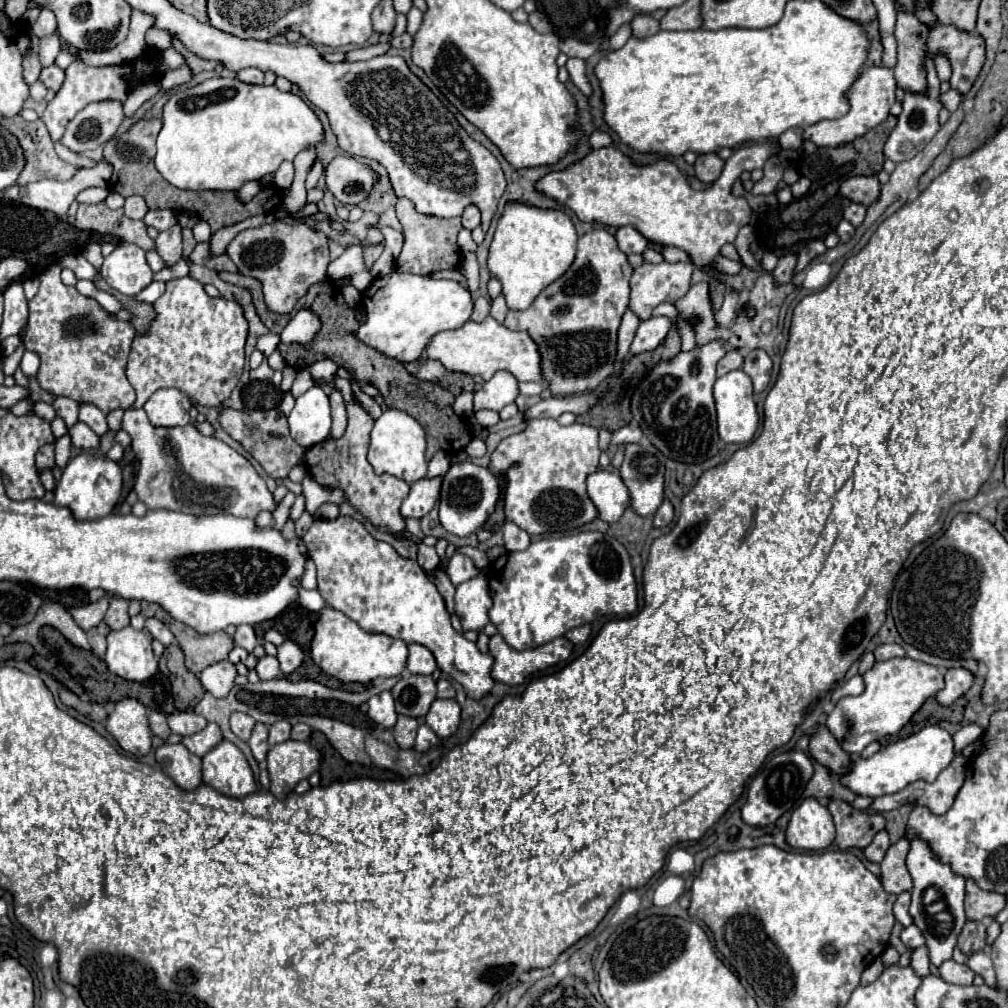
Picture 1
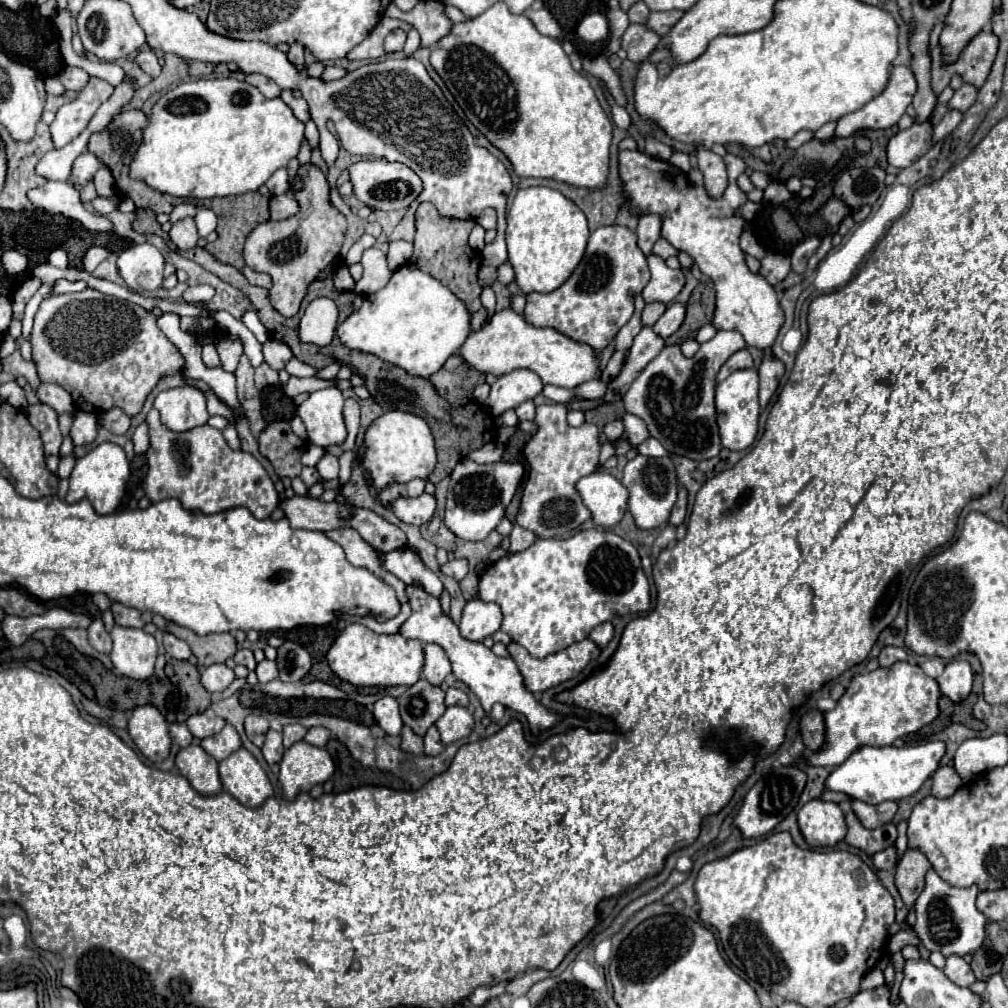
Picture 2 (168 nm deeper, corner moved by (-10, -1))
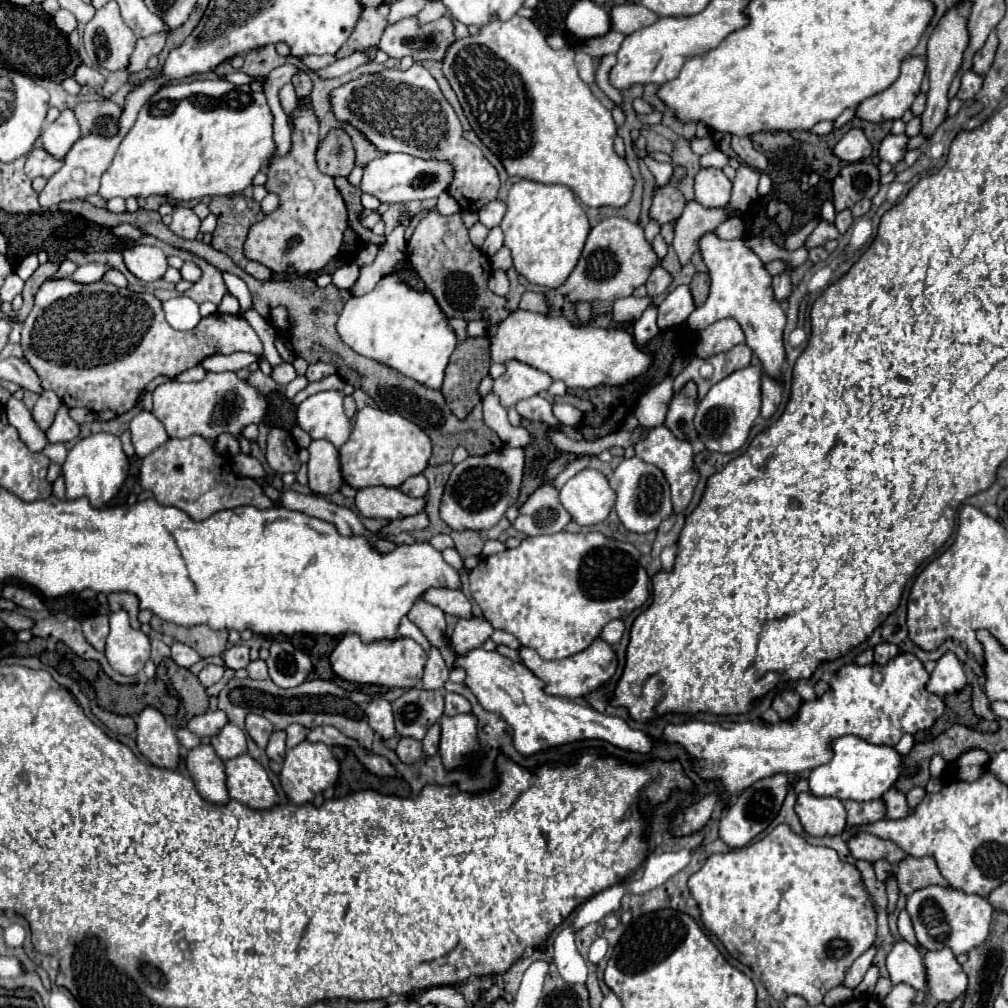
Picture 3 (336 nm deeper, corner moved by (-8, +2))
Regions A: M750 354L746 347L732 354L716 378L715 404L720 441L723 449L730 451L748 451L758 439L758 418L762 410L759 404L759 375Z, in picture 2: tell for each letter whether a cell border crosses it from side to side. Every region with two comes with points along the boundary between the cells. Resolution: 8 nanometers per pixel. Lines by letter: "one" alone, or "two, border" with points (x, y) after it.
A: two, border (752, 367), (736, 369), (717, 383)

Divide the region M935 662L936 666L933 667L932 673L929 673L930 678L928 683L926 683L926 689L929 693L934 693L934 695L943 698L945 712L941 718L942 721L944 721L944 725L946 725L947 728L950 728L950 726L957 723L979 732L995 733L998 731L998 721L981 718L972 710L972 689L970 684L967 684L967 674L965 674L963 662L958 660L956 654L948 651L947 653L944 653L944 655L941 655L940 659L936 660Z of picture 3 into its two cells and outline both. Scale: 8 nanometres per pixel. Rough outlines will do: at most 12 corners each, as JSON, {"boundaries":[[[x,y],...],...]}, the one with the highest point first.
{"boundaries":[[[948,651],[936,660],[926,683],[945,698],[967,686],[963,662]],[[971,686],[943,698],[944,725],[995,733],[998,721],[972,710]]]}

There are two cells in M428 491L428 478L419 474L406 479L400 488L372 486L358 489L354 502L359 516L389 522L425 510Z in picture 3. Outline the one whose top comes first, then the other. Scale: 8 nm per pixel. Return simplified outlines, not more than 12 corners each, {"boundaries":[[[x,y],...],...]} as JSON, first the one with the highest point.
{"boundaries":[[[425,474],[402,483],[400,491],[410,497],[425,498],[429,481]],[[372,486],[354,497],[361,517],[395,521],[425,510],[425,498]]]}

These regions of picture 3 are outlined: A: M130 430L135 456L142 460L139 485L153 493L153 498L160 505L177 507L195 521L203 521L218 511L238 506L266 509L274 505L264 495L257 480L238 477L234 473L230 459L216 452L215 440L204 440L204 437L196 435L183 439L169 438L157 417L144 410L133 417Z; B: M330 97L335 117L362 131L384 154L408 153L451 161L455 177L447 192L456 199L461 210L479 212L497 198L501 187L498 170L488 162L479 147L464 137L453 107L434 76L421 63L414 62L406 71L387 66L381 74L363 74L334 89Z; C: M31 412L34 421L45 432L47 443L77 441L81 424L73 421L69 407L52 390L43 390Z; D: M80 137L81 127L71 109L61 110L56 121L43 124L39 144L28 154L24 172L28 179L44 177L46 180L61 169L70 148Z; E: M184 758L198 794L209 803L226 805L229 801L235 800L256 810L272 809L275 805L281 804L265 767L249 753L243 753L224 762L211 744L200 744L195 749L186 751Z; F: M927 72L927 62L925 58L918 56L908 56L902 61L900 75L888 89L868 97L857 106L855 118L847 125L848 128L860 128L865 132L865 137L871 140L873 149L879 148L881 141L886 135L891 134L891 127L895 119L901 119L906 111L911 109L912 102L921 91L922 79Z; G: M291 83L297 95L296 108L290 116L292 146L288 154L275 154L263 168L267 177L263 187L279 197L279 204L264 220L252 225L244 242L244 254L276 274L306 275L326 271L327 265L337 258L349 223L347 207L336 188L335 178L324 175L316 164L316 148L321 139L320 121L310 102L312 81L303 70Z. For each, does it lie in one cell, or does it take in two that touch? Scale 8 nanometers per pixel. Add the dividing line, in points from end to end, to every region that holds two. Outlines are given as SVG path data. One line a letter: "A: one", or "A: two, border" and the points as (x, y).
A: two, border (169, 438), (155, 449), (141, 458)
B: one
C: two, border (63, 404), (55, 412), (45, 431)
D: two, border (38, 144), (56, 159), (62, 160)
E: two, border (225, 762), (226, 788), (231, 799)
F: two, border (855, 118), (859, 117), (873, 122), (883, 120), (892, 122)
G: one

